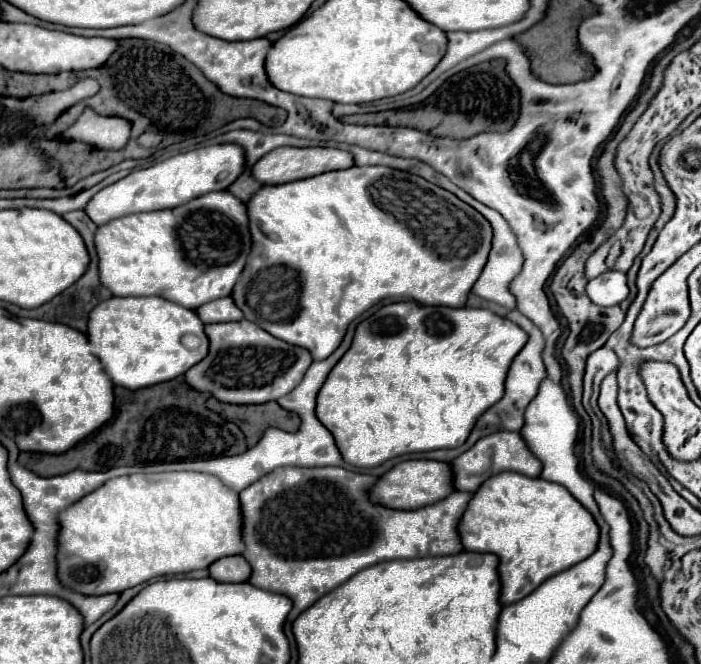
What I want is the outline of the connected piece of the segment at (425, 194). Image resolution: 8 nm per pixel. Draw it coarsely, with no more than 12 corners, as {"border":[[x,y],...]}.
{"border":[[390,167],[262,185],[232,299],[308,349],[462,307],[492,227]]}

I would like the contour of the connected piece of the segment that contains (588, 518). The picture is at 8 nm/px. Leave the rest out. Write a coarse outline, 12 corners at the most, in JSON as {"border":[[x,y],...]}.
{"border":[[498,473],[460,519],[510,605],[598,545],[568,489]]}

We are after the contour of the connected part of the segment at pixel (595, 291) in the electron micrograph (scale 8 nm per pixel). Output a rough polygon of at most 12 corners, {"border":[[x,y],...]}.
{"border":[[608,271],[586,285],[592,303],[618,305],[628,297],[626,275]]}

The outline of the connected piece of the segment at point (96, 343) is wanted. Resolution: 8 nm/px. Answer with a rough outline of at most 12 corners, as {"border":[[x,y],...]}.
{"border":[[112,297],[86,335],[112,383],[176,379],[208,353],[192,309]]}

